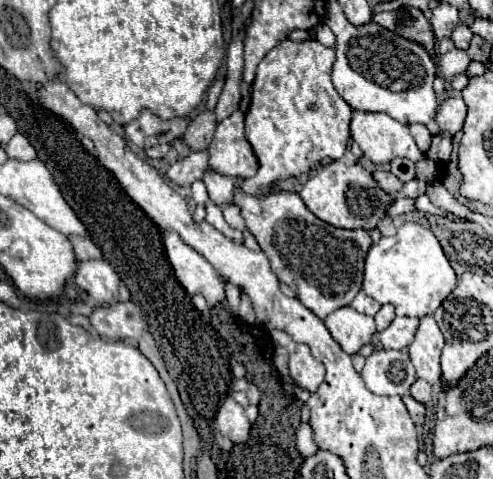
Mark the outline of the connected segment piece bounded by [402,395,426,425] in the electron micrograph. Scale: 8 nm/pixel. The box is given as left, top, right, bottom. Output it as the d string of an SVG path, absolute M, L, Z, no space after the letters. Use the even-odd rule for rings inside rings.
M404 395L402 401L404 401L404 405L406 405L406 409L408 409L414 425L422 425L424 423L424 415L426 415L424 405L420 401L416 401L412 395Z

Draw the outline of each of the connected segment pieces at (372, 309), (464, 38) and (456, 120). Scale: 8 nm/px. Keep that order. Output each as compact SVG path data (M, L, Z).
M360 291L360 293L354 297L352 307L354 307L356 311L360 311L360 313L376 315L376 313L378 313L378 309L380 309L380 303L378 303L378 301L374 301L372 297L368 297L364 291Z
M458 25L452 33L452 41L454 41L456 49L468 49L470 39L472 39L472 31L466 25Z
M448 97L436 113L436 123L442 133L456 135L458 131L462 131L464 117L466 117L466 103L462 101L462 97Z

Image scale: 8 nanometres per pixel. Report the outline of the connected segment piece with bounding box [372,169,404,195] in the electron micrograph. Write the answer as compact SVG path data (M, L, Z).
M378 169L378 171L374 171L372 175L374 175L376 181L380 183L380 187L382 187L384 191L388 191L390 195L396 195L396 193L404 187L404 183L402 183L396 175L392 175L390 171L380 171L380 169Z

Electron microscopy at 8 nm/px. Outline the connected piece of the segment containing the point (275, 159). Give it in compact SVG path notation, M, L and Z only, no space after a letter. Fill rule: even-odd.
M316 39L310 41L282 41L274 49L266 53L266 57L260 61L256 79L252 83L252 101L250 109L246 111L246 139L250 141L258 161L260 169L256 177L242 179L244 191L248 193L260 193L270 187L270 183L276 183L280 179L292 177L292 175L302 175L308 171L312 165L318 165L322 159L338 159L344 155L348 147L348 137L350 137L350 117L352 117L352 107L336 93L332 81L330 81L330 71L332 71L332 61L336 59L334 49L328 49L320 45Z

